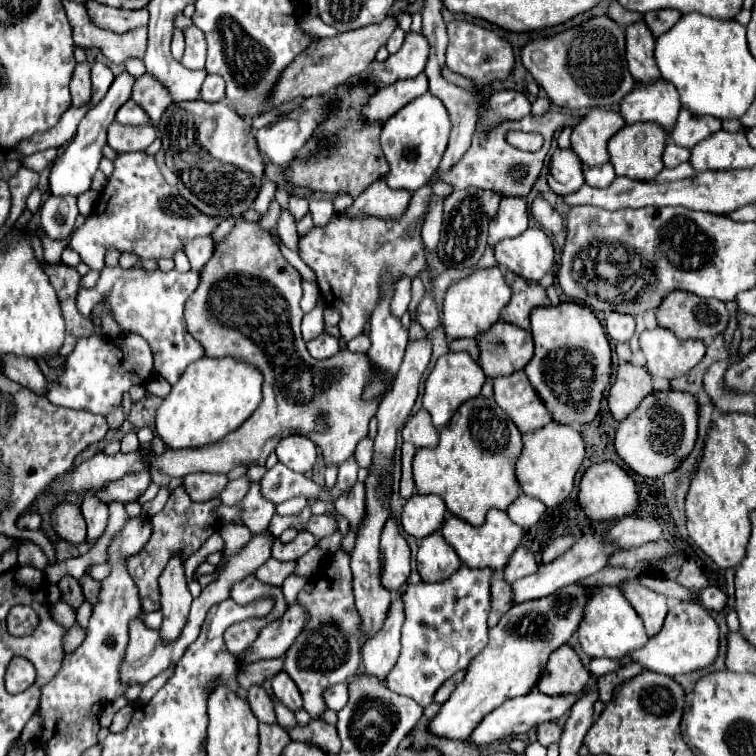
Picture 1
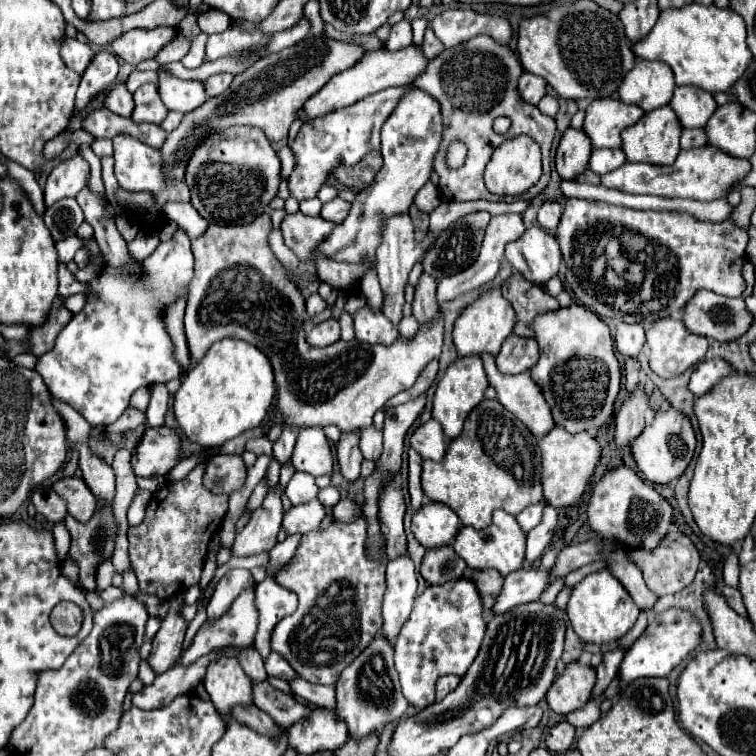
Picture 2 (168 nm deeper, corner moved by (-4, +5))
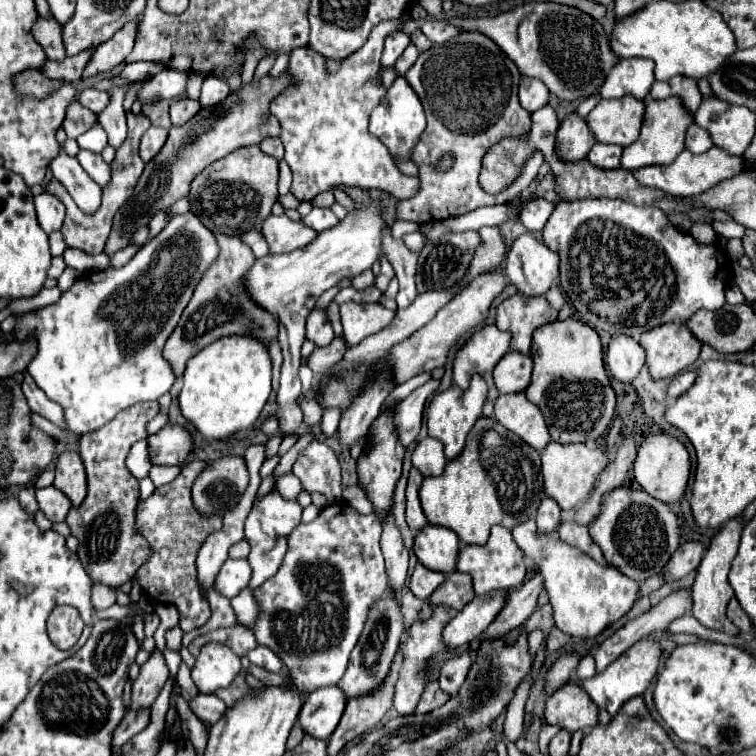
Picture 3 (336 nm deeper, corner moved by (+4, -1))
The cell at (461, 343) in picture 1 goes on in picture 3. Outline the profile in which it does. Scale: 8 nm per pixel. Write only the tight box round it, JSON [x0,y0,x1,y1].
[494,393,550,451]

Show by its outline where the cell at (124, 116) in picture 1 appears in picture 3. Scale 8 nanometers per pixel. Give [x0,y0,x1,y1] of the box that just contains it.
[80,89,108,115]

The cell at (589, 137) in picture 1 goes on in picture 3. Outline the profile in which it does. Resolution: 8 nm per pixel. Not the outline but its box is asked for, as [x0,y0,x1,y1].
[586,95,644,147]

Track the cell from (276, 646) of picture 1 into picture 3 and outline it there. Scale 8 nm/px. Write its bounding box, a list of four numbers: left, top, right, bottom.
[112,709,150,747]

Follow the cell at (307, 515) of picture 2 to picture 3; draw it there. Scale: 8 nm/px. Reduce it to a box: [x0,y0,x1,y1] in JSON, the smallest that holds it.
[246,493,302,589]

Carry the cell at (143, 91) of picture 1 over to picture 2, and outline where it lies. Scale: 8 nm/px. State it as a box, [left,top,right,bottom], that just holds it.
[132,83,168,123]

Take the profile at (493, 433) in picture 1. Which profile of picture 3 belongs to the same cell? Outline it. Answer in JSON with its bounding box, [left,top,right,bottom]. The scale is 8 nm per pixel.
[420,417,542,545]

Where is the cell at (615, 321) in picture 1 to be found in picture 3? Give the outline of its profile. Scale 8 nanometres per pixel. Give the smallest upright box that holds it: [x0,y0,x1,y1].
[606,335,644,383]

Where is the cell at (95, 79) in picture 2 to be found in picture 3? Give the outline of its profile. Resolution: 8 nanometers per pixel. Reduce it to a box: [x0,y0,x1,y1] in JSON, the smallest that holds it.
[82,21,138,79]

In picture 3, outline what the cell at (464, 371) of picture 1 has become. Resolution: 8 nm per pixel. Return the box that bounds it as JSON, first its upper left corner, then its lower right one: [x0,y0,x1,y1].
[428,375,488,459]

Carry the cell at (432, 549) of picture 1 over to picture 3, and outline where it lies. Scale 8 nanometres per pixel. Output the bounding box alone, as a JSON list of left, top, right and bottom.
[410,563,446,599]

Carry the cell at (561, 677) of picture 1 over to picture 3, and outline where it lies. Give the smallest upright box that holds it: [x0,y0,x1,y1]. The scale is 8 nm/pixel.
[544,679,598,733]

